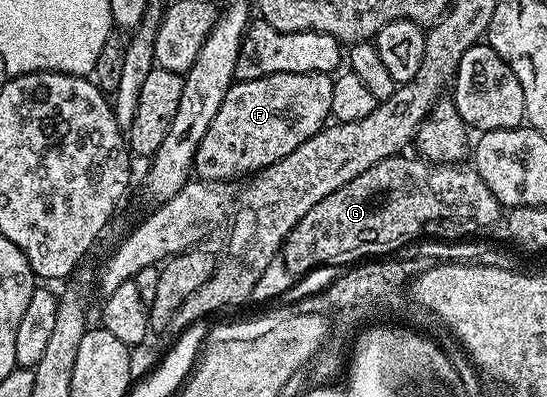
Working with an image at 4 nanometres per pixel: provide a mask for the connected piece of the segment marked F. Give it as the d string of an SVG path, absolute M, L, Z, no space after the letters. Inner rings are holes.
M272 73L259 79L234 82L228 89L220 110L216 112L212 125L208 125L204 141L200 141L196 149L193 174L207 183L230 183L234 179L245 180L288 157L288 153L300 149L308 137L327 126L331 118L333 84L333 78L324 73Z

